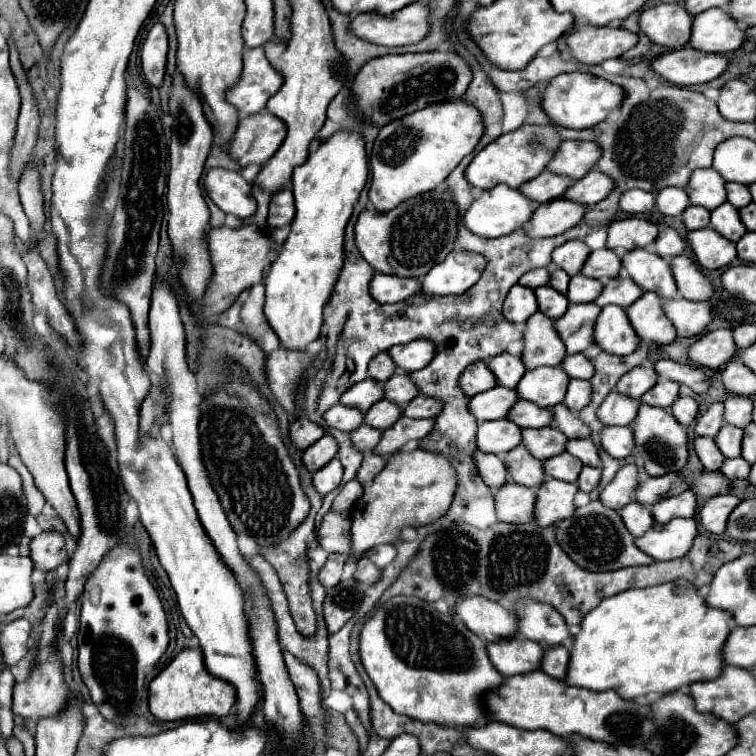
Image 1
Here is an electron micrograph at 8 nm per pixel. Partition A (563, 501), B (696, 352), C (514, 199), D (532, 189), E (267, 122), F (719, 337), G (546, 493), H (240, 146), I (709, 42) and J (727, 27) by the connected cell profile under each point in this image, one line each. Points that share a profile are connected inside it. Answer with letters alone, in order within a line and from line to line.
A G
B F
C
D
E H
I J

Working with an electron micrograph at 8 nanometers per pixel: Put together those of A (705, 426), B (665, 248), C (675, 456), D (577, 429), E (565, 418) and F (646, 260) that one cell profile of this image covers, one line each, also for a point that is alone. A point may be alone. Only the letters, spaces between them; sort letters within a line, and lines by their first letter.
A
B
C
D E
F

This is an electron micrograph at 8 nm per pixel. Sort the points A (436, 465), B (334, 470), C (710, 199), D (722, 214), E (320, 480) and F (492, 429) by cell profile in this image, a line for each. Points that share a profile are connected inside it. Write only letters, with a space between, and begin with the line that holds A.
A
B E
C
D
F

